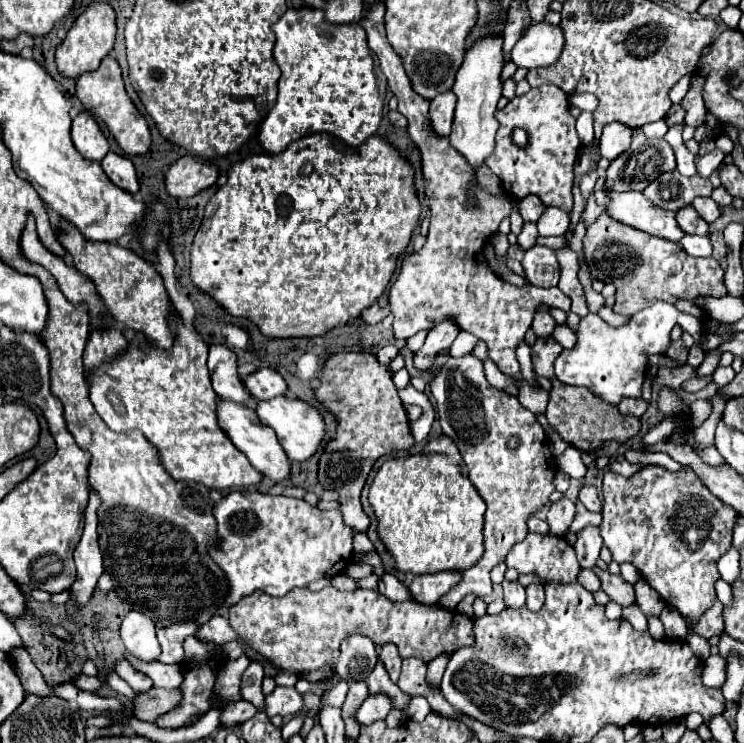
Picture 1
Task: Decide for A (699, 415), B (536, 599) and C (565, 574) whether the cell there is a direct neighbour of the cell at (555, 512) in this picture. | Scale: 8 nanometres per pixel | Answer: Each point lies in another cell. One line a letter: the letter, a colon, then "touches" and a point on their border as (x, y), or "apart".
A: apart
B: apart
C: touches (556, 535)

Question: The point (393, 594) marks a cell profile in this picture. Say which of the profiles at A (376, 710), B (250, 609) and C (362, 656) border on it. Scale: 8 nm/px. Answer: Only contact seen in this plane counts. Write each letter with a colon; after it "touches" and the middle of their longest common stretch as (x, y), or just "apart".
A: apart
B: touches (389, 599)
C: apart

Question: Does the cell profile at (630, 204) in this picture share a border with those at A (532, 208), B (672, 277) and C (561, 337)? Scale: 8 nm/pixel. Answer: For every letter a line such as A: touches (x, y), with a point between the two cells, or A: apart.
A: apart
B: touches (639, 229)
C: apart

